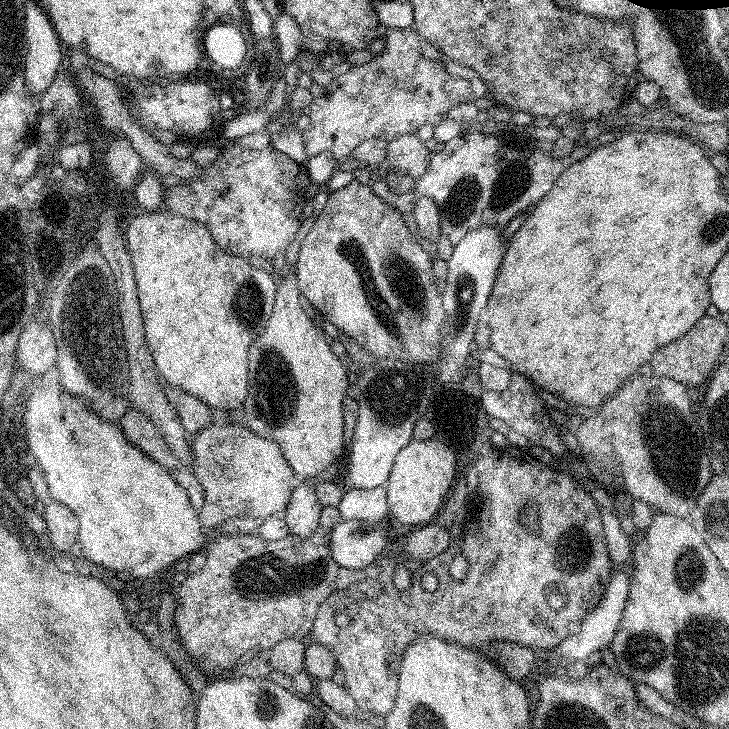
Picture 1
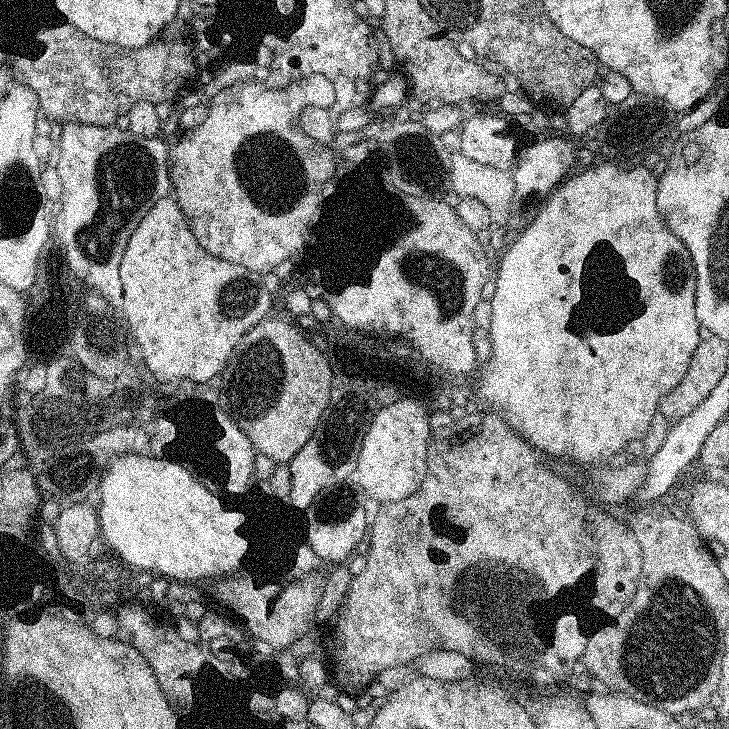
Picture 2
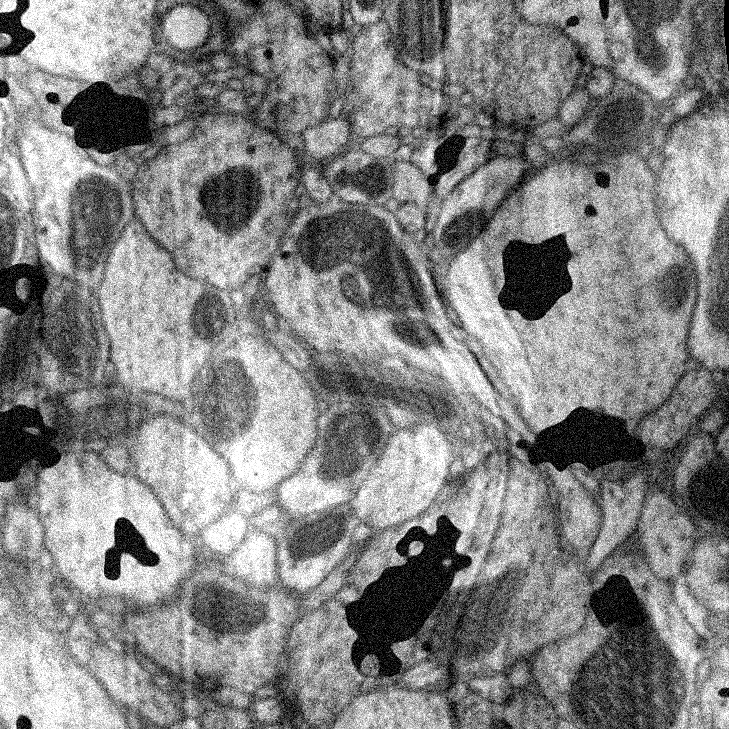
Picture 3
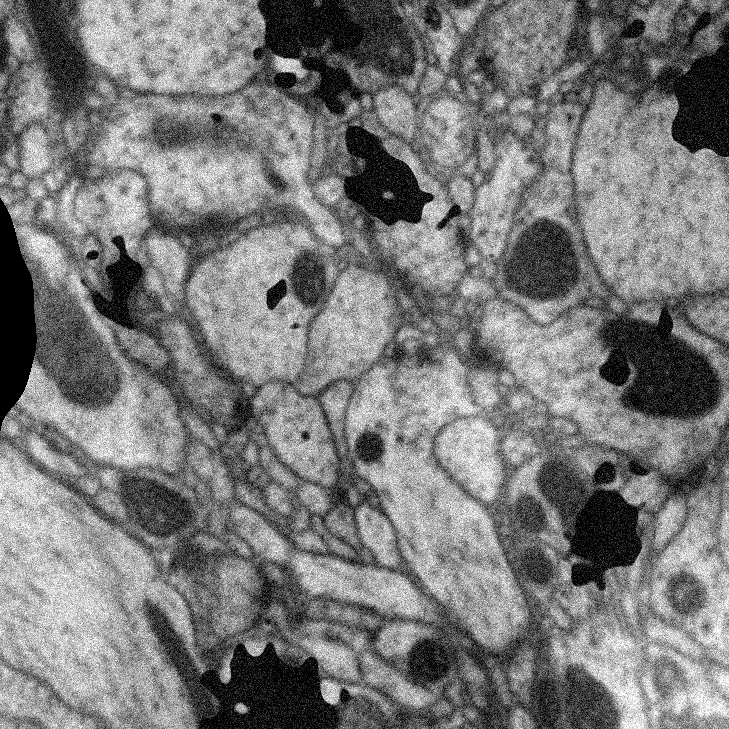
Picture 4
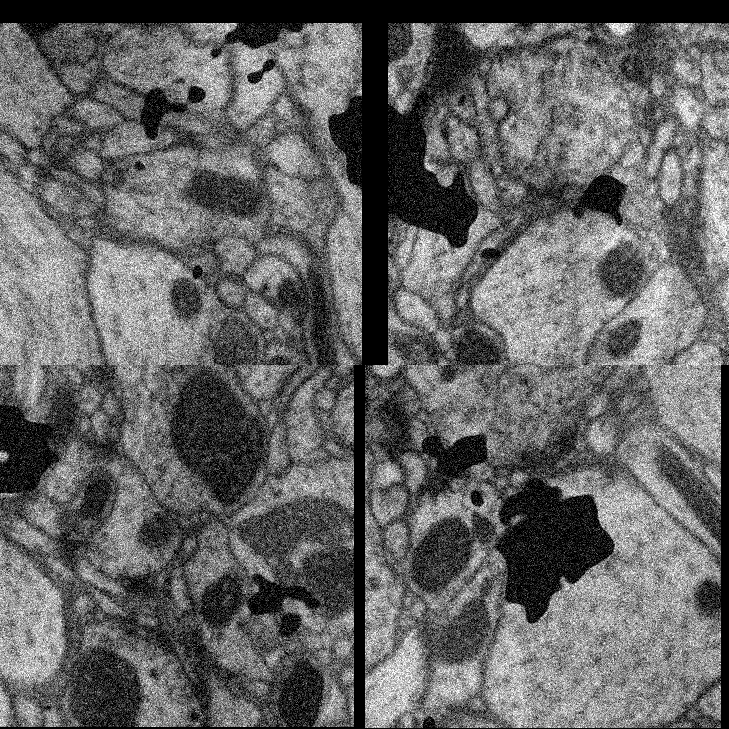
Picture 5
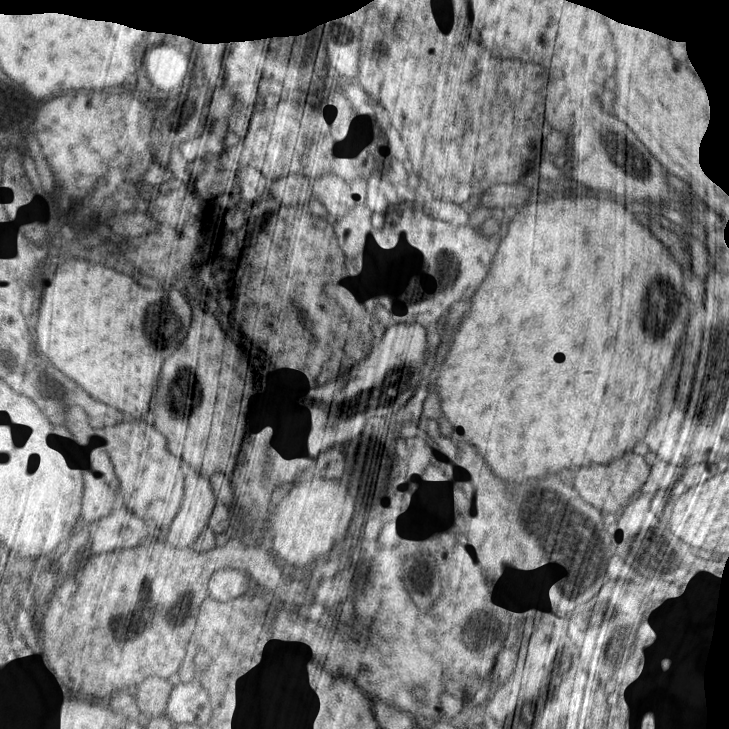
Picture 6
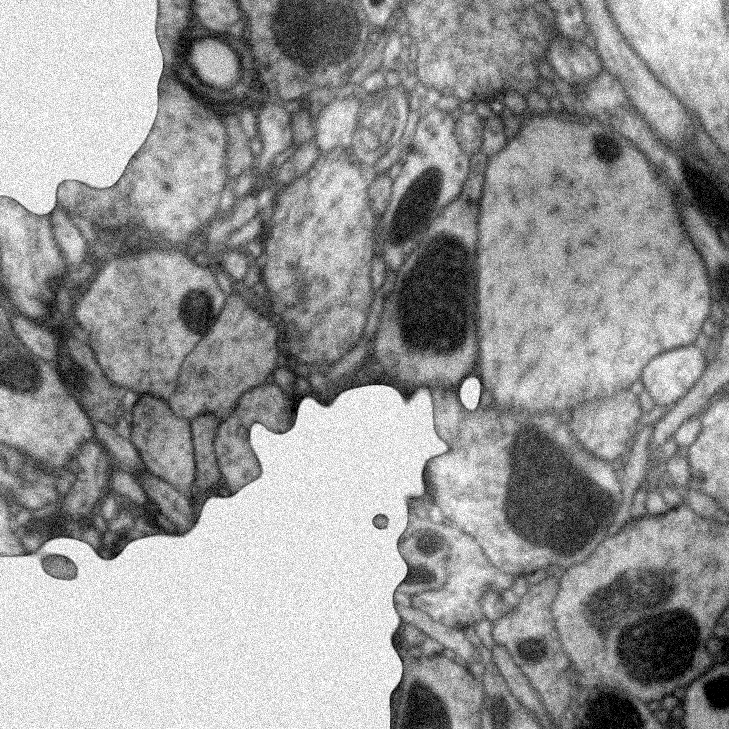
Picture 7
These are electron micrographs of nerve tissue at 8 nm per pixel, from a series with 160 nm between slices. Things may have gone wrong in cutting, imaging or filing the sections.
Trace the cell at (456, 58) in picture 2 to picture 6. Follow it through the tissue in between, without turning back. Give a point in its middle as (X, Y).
(305, 139)

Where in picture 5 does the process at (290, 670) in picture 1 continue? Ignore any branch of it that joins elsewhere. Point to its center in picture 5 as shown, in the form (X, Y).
(236, 255)

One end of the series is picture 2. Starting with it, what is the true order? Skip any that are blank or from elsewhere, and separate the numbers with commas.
2, 3, 1, 6, 5, 7, 4

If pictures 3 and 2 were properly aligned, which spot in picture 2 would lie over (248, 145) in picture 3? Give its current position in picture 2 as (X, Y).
(270, 114)

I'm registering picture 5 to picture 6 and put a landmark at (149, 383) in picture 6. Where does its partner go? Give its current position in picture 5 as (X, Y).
(584, 344)

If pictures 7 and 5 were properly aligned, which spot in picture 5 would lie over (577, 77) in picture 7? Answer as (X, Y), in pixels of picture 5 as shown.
(594, 409)

